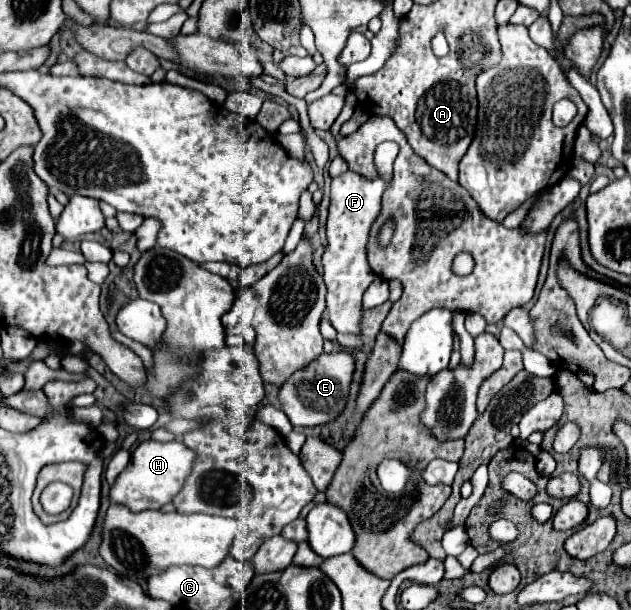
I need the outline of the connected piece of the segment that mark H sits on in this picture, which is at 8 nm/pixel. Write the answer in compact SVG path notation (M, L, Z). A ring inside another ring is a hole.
M146 440L132 452L128 468L116 478L114 486L110 488L110 500L114 504L128 506L132 512L160 510L164 504L174 500L180 488L184 488L188 476L192 474L194 462L196 462L196 452L192 452L180 440L174 442Z

